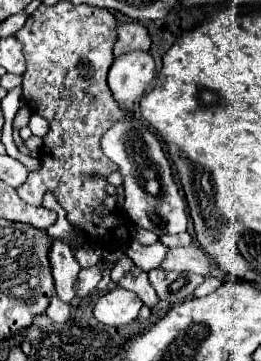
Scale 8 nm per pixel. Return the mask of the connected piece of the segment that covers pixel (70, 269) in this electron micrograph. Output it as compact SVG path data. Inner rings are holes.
M52 238L50 250L48 250L48 260L50 260L56 296L62 302L70 302L74 298L74 282L80 272L80 266L74 258L72 248L66 242L62 242L60 238Z

